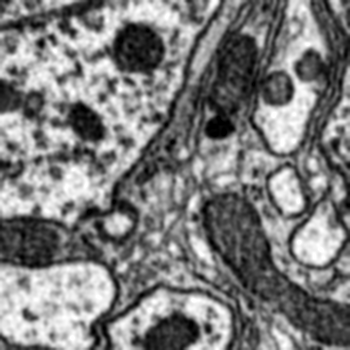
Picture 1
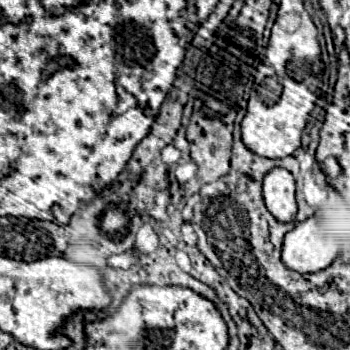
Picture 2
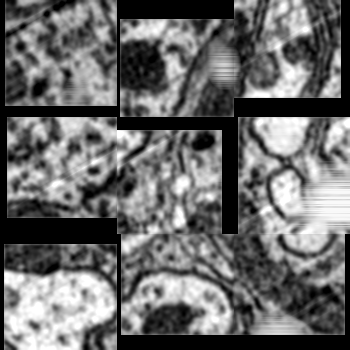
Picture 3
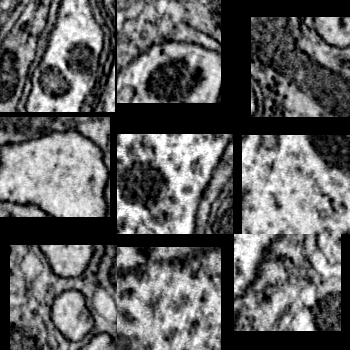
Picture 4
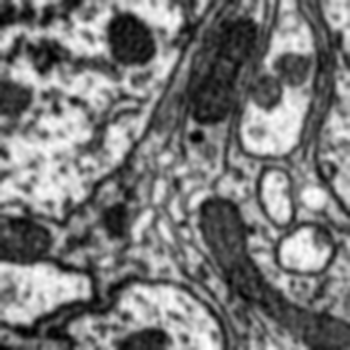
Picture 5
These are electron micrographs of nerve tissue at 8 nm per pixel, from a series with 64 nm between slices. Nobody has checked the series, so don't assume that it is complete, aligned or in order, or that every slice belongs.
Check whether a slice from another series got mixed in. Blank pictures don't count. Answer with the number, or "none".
none

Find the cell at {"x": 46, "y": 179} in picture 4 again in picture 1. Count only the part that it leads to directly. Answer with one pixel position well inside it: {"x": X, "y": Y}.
{"x": 54, "y": 307}

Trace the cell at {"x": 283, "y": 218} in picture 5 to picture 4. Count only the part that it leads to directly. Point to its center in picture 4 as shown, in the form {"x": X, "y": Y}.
{"x": 69, "y": 314}

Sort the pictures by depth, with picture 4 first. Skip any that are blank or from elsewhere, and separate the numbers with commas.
4, 1, 3, 2, 5

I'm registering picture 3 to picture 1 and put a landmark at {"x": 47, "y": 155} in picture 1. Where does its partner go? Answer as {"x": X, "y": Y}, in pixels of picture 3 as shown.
{"x": 53, "y": 139}

